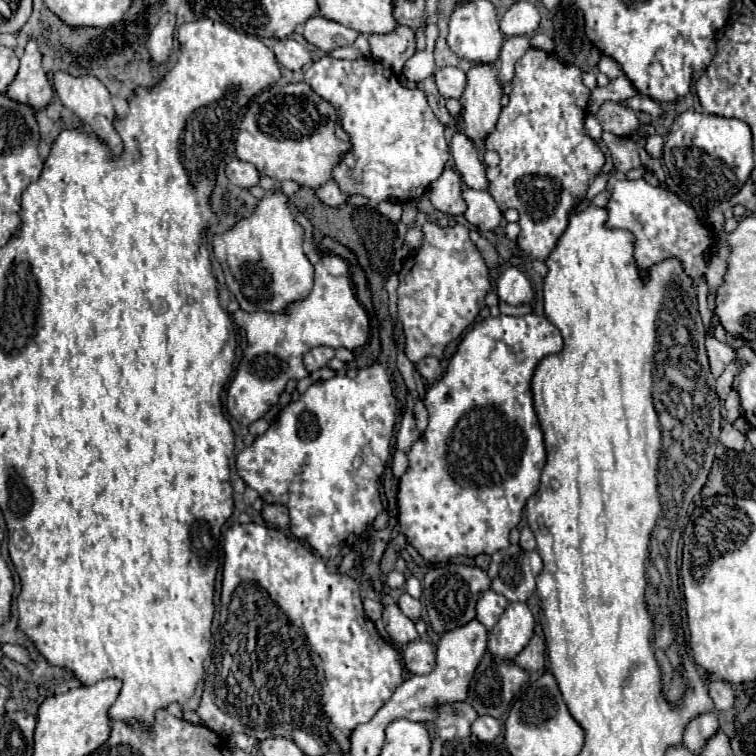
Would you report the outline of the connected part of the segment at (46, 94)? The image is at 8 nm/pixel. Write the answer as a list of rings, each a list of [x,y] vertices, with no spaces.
[[[29,40],[25,46],[25,54],[21,56],[19,72],[13,84],[7,88],[7,96],[11,100],[19,100],[19,104],[27,104],[29,108],[45,108],[53,100],[53,86],[47,80],[47,74],[41,68],[41,52],[35,40]]]

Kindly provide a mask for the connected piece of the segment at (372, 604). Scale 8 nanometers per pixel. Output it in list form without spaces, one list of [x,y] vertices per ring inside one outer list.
[[[364,599],[363,608],[366,616],[374,622],[380,619],[382,616],[383,607],[379,601]]]

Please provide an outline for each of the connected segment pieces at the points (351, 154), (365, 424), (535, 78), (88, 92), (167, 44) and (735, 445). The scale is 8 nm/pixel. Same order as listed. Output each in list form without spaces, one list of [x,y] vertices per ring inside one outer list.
[[[323,56],[305,72],[305,84],[327,100],[349,134],[351,150],[333,168],[333,180],[347,196],[361,194],[375,208],[379,202],[407,202],[425,194],[449,160],[445,126],[439,124],[421,88],[403,86],[373,58],[335,60]]]
[[[373,364],[369,368],[363,368],[357,372],[355,378],[349,378],[349,376],[333,376],[329,380],[321,380],[321,382],[315,382],[311,384],[305,394],[301,394],[295,402],[287,404],[279,416],[279,420],[275,424],[269,426],[269,430],[261,436],[257,436],[257,440],[247,446],[239,456],[237,456],[237,470],[239,470],[239,476],[243,478],[243,482],[257,490],[259,496],[263,498],[265,504],[285,504],[289,508],[289,516],[291,516],[291,532],[293,536],[297,536],[299,540],[307,542],[319,556],[323,558],[335,558],[339,554],[339,550],[343,546],[349,546],[355,542],[357,534],[363,532],[373,520],[375,516],[381,512],[381,496],[379,496],[379,488],[377,488],[377,480],[379,476],[383,474],[383,468],[389,460],[389,452],[391,452],[391,438],[393,438],[393,426],[395,426],[395,412],[397,412],[397,398],[393,396],[393,390],[391,390],[391,382],[389,382],[389,376],[387,372],[379,366],[379,364]]]
[[[529,48],[515,64],[509,104],[501,110],[497,128],[485,138],[487,150],[495,150],[501,158],[497,168],[487,168],[489,194],[495,198],[501,210],[515,208],[519,212],[521,232],[517,236],[517,246],[529,258],[545,260],[551,254],[559,236],[567,228],[569,210],[579,200],[583,200],[589,184],[601,174],[601,168],[605,164],[603,150],[597,146],[595,140],[581,132],[587,114],[589,94],[591,90],[583,84],[583,72],[577,66],[563,64],[545,50]]]
[[[57,72],[55,74],[55,90],[57,90],[57,96],[61,98],[61,104],[65,108],[69,108],[83,124],[87,124],[93,130],[93,134],[97,134],[111,148],[111,152],[115,156],[119,156],[123,152],[123,140],[121,140],[121,136],[117,134],[115,126],[113,126],[117,114],[115,114],[115,108],[111,104],[111,94],[103,86],[101,80],[97,80],[93,76],[73,78],[73,76],[65,74],[65,72]]]
[[[165,12],[147,40],[147,50],[155,64],[163,64],[169,60],[173,48],[173,30],[175,30],[175,14]]]
[[[729,422],[721,428],[719,440],[723,442],[725,448],[731,448],[731,450],[737,450],[737,452],[743,450],[743,446],[745,446],[745,434],[741,434],[739,430],[735,430]]]

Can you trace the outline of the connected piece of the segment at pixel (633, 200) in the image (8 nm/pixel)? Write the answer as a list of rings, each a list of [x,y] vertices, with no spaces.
[[[615,172],[607,184],[611,192],[611,200],[605,206],[609,210],[609,228],[627,228],[635,236],[635,260],[647,270],[649,266],[675,256],[683,262],[689,276],[699,280],[707,264],[703,260],[703,252],[711,248],[713,234],[699,222],[695,210],[685,204],[679,196],[665,190],[663,186],[651,186],[645,180],[627,180],[623,172]]]

